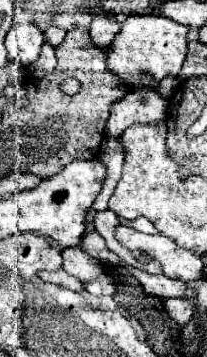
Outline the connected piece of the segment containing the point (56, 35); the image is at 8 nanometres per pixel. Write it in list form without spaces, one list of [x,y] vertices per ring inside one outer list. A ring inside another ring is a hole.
[[[48,25],[46,31],[44,31],[44,37],[46,37],[46,41],[48,41],[52,47],[60,45],[62,39],[64,39],[64,35],[66,35],[66,29],[56,27],[56,25]]]

